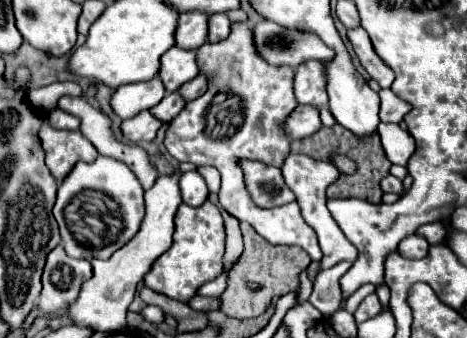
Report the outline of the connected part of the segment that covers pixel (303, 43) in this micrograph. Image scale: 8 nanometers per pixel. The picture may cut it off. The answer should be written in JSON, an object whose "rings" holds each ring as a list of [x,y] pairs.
{"rings":[[[259,22],[255,28],[255,46],[259,54],[273,66],[299,66],[305,60],[331,60],[333,50],[315,34],[287,30],[275,22]]]}

